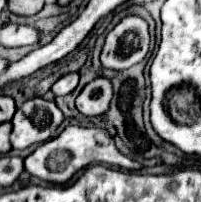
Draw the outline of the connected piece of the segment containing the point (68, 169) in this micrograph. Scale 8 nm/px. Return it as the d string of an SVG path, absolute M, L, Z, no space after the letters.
M66 127L62 135L42 143L34 153L30 153L24 159L26 171L48 183L68 183L80 169L88 167L90 163L108 163L108 165L118 165L122 169L130 169L130 171L142 169L138 161L122 155L114 147L114 139L106 129L98 129L98 127Z

